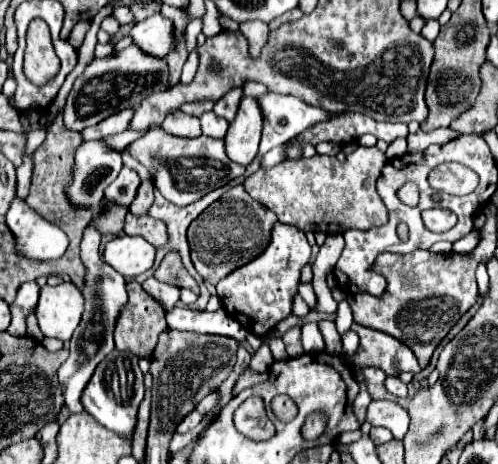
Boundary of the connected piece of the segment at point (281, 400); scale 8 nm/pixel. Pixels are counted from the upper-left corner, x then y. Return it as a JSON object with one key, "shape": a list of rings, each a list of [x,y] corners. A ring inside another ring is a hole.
{"shape":[[[280,395],[280,397],[274,397],[272,401],[272,411],[278,415],[278,419],[282,421],[290,421],[296,417],[296,405],[292,399],[288,399],[286,395]]]}

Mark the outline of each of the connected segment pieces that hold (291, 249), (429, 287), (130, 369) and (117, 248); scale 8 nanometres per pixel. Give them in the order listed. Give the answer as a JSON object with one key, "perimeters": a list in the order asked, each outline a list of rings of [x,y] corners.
{"perimeters":[[[[276,223],[268,249],[248,265],[232,271],[232,275],[228,275],[216,285],[216,293],[222,301],[222,307],[228,311],[228,315],[232,315],[234,309],[236,315],[232,317],[240,325],[244,325],[246,331],[258,337],[266,337],[266,333],[272,333],[272,329],[280,321],[292,315],[292,301],[298,293],[300,273],[302,267],[310,263],[310,253],[312,249],[302,231],[292,225]]],[[[414,251],[414,253],[408,253],[408,255],[384,253],[384,255],[378,257],[374,267],[388,281],[386,293],[382,293],[380,297],[374,297],[374,295],[368,295],[368,293],[348,297],[348,303],[350,303],[352,313],[354,313],[354,321],[358,325],[364,325],[364,327],[370,327],[370,329],[380,329],[380,331],[396,337],[398,341],[406,343],[414,351],[420,367],[426,367],[434,349],[438,347],[438,343],[448,335],[448,331],[456,325],[456,321],[478,299],[478,285],[476,285],[476,275],[474,275],[476,261],[470,259],[470,253],[460,255],[460,253],[450,251],[450,253],[432,255],[428,251]]],[[[114,349],[100,361],[100,365],[96,367],[92,379],[88,381],[80,397],[84,411],[88,411],[100,425],[124,435],[126,439],[132,439],[132,431],[136,425],[136,411],[144,397],[144,383],[138,361],[140,361],[138,355],[132,355],[130,351]]],[[[118,235],[106,243],[104,261],[124,279],[132,279],[154,265],[154,247],[142,237]]]]}

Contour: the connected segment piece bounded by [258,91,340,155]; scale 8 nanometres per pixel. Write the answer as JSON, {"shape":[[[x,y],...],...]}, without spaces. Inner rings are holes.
{"shape":[[[272,91],[258,97],[258,101],[264,113],[264,133],[258,155],[264,155],[272,147],[294,139],[314,123],[322,123],[340,115],[312,107],[302,99],[294,99],[292,95],[276,95]]]}

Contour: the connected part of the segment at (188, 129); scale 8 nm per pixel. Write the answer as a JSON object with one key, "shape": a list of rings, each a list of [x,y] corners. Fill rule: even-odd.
{"shape":[[[180,109],[168,113],[168,117],[164,119],[162,123],[162,129],[170,135],[176,135],[176,137],[200,137],[202,131],[200,131],[200,121],[196,117],[190,117],[186,113],[182,113]]]}

